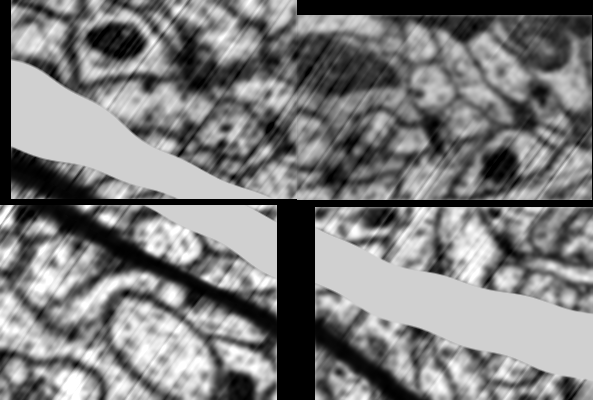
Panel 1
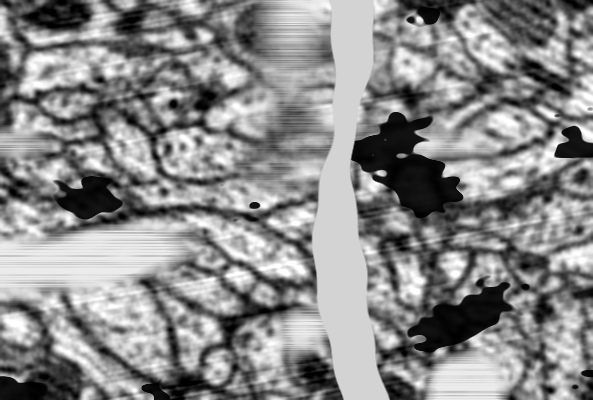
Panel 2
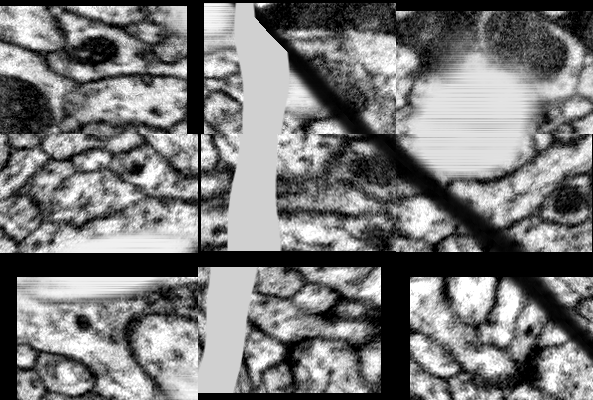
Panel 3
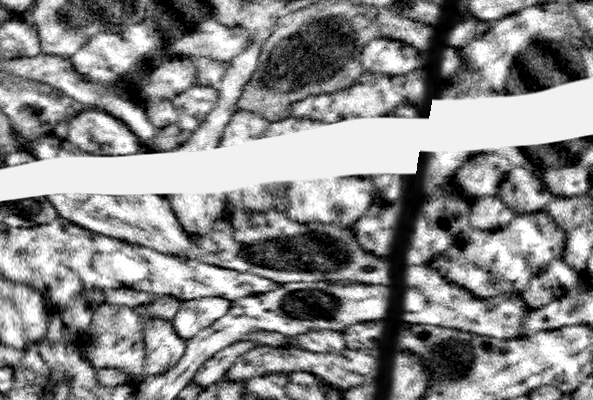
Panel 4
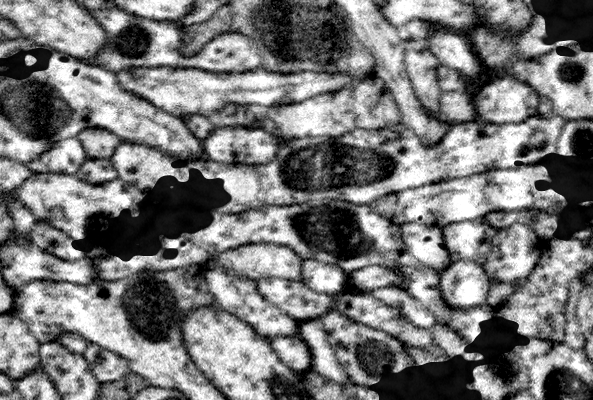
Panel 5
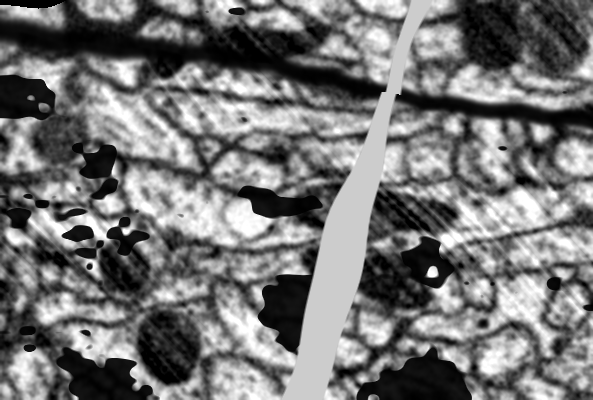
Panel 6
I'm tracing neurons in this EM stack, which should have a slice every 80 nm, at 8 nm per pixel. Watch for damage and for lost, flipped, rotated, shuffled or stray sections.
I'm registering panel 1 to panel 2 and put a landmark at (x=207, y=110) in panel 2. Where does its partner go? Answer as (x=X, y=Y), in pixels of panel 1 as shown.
(x=279, y=140)

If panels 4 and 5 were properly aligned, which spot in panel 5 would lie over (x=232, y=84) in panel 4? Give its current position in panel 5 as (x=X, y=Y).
(x=386, y=44)

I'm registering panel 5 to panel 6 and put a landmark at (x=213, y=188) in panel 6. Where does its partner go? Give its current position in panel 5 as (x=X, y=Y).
(x=199, y=160)

